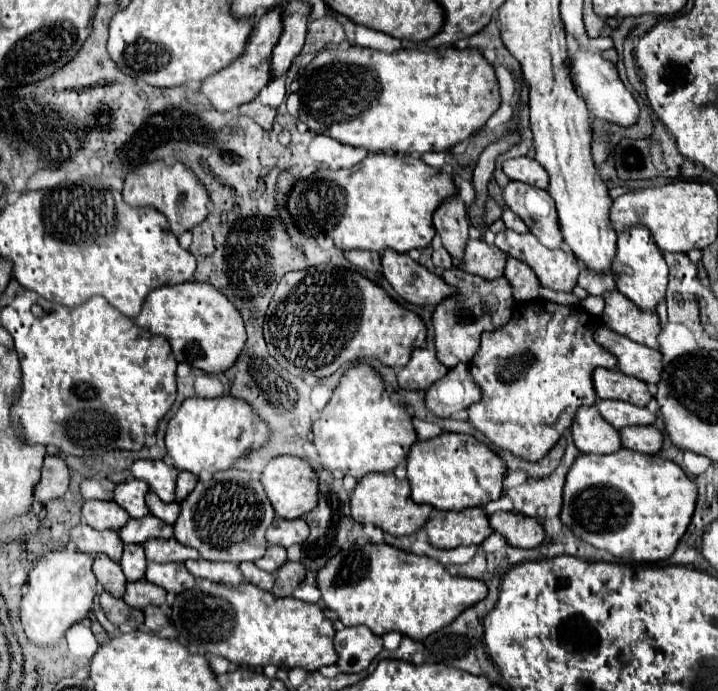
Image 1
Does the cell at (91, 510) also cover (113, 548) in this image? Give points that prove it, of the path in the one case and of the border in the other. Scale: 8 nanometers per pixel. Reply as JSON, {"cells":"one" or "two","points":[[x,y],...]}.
{"cells":"two","points":[[80,521],[82,523],[85,523],[86,525],[89,525],[90,527],[92,527],[92,529],[97,529],[98,531],[117,530]]}

